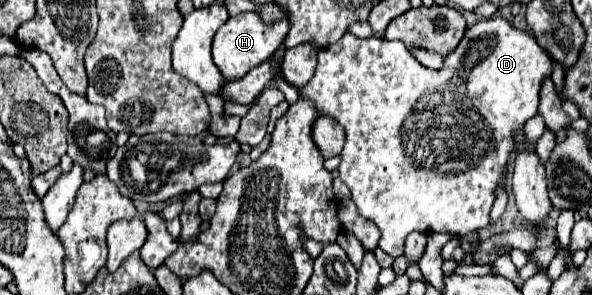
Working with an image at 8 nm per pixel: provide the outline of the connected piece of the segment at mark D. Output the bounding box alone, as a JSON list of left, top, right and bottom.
[299,16,551,258]

